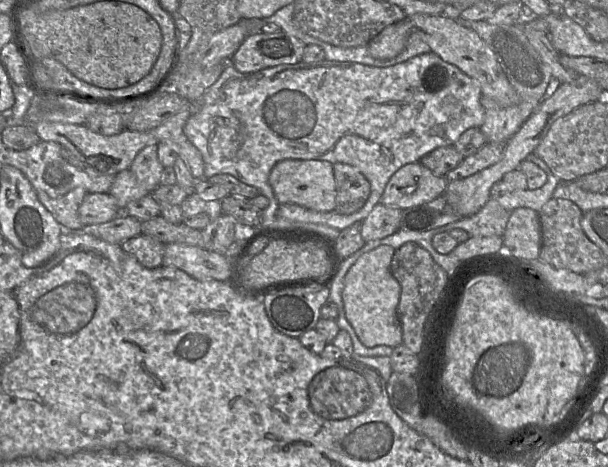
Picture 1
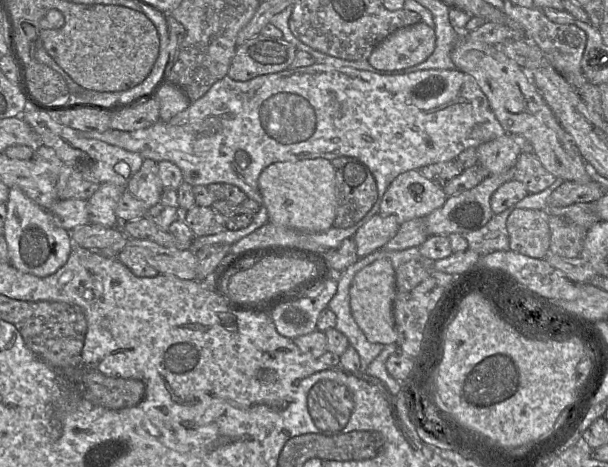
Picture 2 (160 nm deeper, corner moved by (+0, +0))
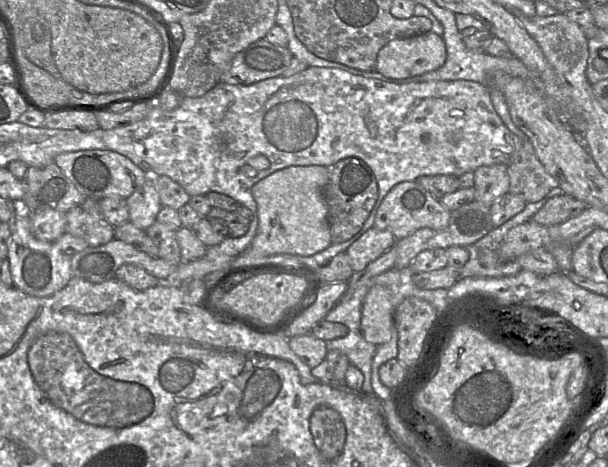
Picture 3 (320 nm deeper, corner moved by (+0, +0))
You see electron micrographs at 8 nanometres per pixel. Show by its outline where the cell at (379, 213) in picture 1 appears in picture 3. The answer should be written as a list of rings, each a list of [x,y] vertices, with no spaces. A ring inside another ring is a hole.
[[[375,226],[368,229],[347,249],[354,272],[364,270],[396,243],[396,238],[388,230],[380,230]]]

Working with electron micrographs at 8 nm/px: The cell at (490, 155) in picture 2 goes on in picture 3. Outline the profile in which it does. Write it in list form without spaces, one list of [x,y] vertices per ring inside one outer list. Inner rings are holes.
[[[494,164],[481,166],[474,171],[475,199],[486,206],[509,192],[508,165]]]

